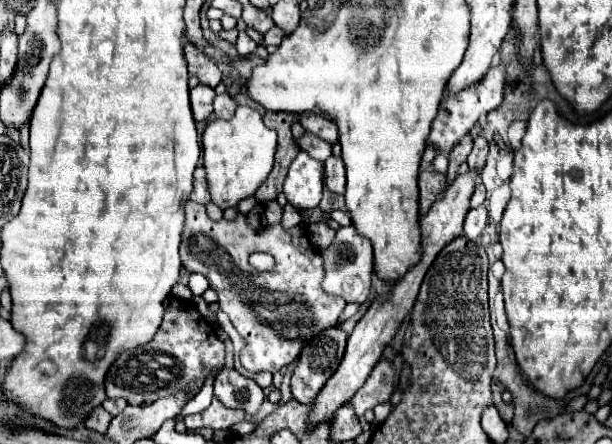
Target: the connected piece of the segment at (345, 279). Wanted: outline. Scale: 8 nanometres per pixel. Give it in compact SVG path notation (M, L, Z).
M354 225L340 227L334 243L322 251L322 257L326 263L324 289L330 295L340 295L348 303L364 303L370 293L370 279L372 279L372 271L374 271L374 255L372 255L370 239L358 235Z

